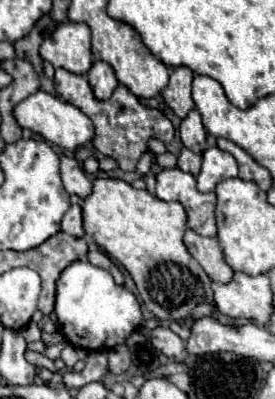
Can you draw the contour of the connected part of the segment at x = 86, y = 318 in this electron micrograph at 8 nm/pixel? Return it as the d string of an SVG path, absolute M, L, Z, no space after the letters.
M76 260L62 272L56 290L56 316L64 338L84 350L112 350L124 344L142 324L142 310L136 296L126 286L118 286L110 272L86 260Z

